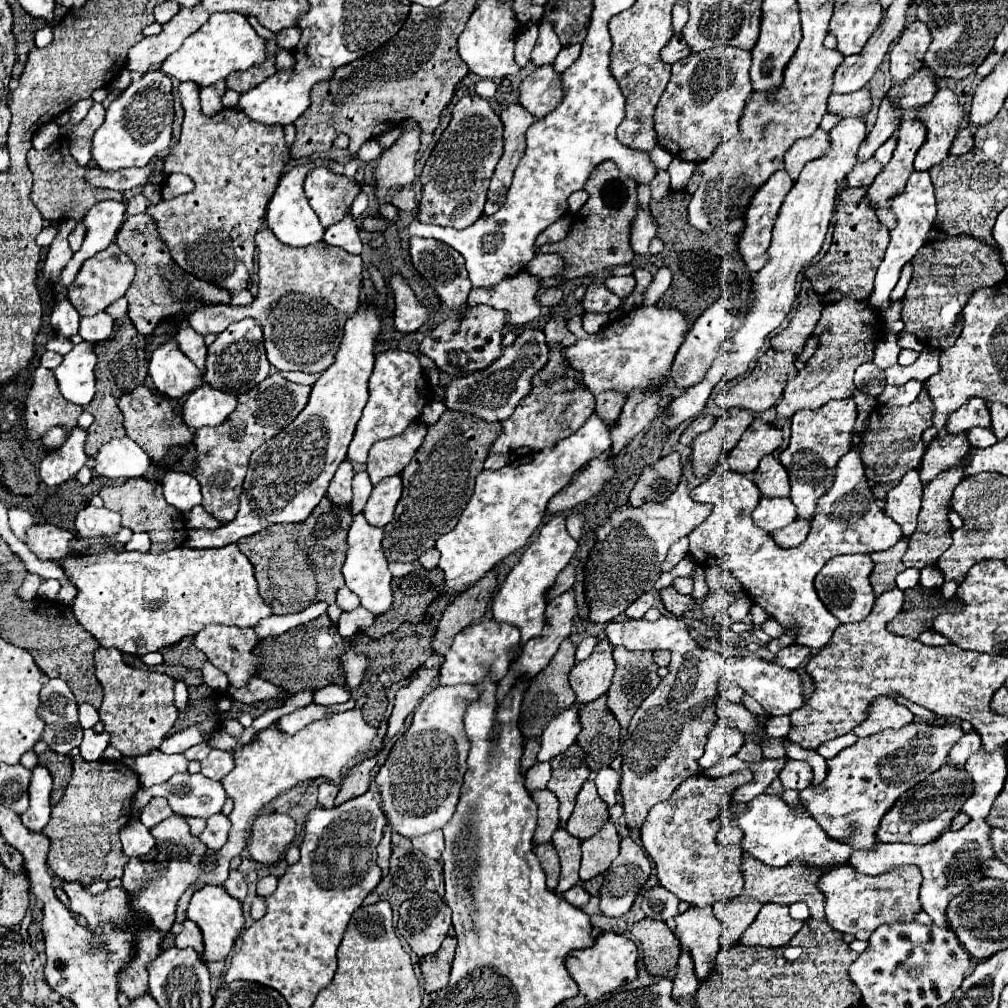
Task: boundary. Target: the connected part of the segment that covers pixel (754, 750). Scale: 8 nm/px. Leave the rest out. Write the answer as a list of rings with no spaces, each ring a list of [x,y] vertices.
[[[745,740],[745,744],[741,746],[741,750],[736,756],[748,763],[761,762],[763,759],[761,748],[757,748],[757,742],[753,742],[753,740]]]

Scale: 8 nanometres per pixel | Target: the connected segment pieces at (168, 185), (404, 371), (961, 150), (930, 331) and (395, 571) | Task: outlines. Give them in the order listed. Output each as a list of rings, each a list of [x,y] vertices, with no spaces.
[[[173,173],[169,175],[169,180],[163,184],[163,200],[175,198],[179,194],[187,194],[193,190],[193,180],[189,176],[181,173]]]
[[[385,350],[375,356],[375,370],[369,378],[369,400],[363,408],[363,416],[357,422],[355,436],[351,440],[347,458],[351,462],[363,464],[367,460],[369,448],[377,440],[387,440],[397,434],[403,434],[411,422],[415,422],[423,408],[431,402],[431,386],[425,380],[423,368],[411,352],[401,350]]]
[[[969,128],[959,130],[953,146],[951,146],[951,154],[965,154],[973,148],[973,132]]]
[[[949,236],[945,240],[927,242],[921,248],[921,252],[915,254],[913,270],[915,270],[913,278],[911,278],[905,298],[903,298],[901,318],[905,322],[905,332],[915,334],[925,346],[935,348],[935,350],[947,350],[955,344],[955,340],[963,328],[961,312],[963,312],[963,306],[967,304],[969,296],[973,296],[973,292],[977,288],[995,286],[1005,278],[1005,268],[999,258],[999,252],[995,248],[989,248],[987,244],[981,244],[979,240],[973,240],[971,236]]]
[[[389,562],[389,570],[391,570],[393,578],[403,578],[403,576],[407,576],[413,570],[413,564],[411,562],[407,562],[407,564],[403,564],[403,562]]]

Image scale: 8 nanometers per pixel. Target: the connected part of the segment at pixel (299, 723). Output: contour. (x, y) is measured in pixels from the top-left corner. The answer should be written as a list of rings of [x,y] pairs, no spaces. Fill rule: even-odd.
[[[353,700],[349,702],[343,702],[343,704],[333,704],[333,706],[317,706],[317,704],[309,704],[309,706],[303,706],[287,716],[281,716],[275,724],[281,732],[293,736],[297,730],[301,730],[303,726],[311,724],[313,720],[321,720],[325,716],[333,716],[335,712],[347,712],[355,706]]]

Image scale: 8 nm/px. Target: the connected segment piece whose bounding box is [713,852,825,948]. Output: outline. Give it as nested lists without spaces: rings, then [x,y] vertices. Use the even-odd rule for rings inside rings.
[[[743,852],[741,856],[741,872],[743,872],[743,892],[741,896],[729,900],[727,904],[717,902],[713,904],[713,912],[719,918],[723,932],[721,932],[721,948],[731,948],[739,936],[745,932],[745,928],[755,920],[757,912],[761,910],[763,904],[767,902],[777,902],[777,904],[793,904],[797,900],[805,902],[811,910],[811,918],[815,920],[825,920],[825,894],[821,894],[821,890],[817,888],[819,876],[823,876],[821,868],[807,868],[805,864],[801,864],[801,860],[789,862],[787,866],[775,868],[775,866],[767,866],[757,858],[751,858],[749,852]]]

